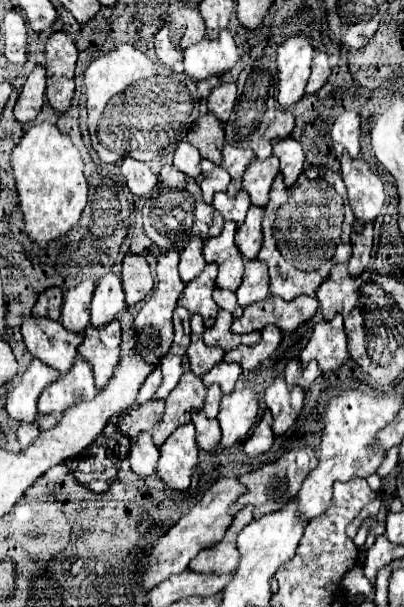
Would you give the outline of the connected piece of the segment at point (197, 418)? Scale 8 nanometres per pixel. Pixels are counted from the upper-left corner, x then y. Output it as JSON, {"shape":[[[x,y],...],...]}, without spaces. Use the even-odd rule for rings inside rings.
{"shape":[[[204,410],[192,412],[192,422],[196,426],[196,442],[204,450],[214,450],[220,440],[220,426],[216,418],[208,418]]]}

